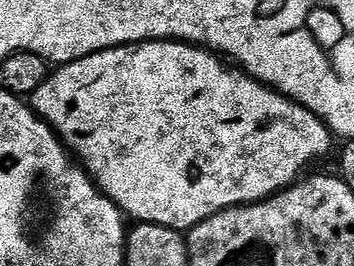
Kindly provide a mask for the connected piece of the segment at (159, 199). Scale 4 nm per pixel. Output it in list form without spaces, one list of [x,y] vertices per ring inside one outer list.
[[[136,41],[133,45],[119,45],[116,49],[102,49],[100,53],[91,53],[88,57],[70,61],[68,65],[58,66],[54,71],[48,72],[45,83],[41,83],[41,87],[37,87],[37,91],[31,93],[29,104],[31,108],[34,109],[36,115],[47,123],[52,131],[59,136],[59,140],[74,154],[78,164],[82,165],[83,168],[87,170],[87,176],[94,181],[96,189],[98,189],[100,193],[105,194],[105,196],[110,199],[124,215],[130,218],[130,220],[132,217],[132,222],[142,223],[144,225],[160,225],[161,227],[169,227],[170,229],[178,229],[180,231],[190,231],[197,223],[201,223],[205,219],[217,215],[223,209],[235,209],[238,205],[255,205],[259,201],[264,201],[267,197],[273,196],[274,193],[279,193],[283,189],[290,189],[296,181],[300,180],[301,175],[306,174],[308,170],[310,170],[307,168],[309,168],[314,161],[321,160],[322,157],[330,151],[331,141],[333,142],[331,130],[327,128],[326,123],[324,123],[320,117],[313,115],[313,111],[301,107],[295,101],[290,101],[288,97],[286,97],[284,93],[280,93],[278,89],[271,89],[268,85],[261,84],[256,77],[250,77],[248,73],[243,72],[242,69],[236,67],[234,64],[228,63],[222,56],[216,55],[212,50],[204,49],[185,41]]]

